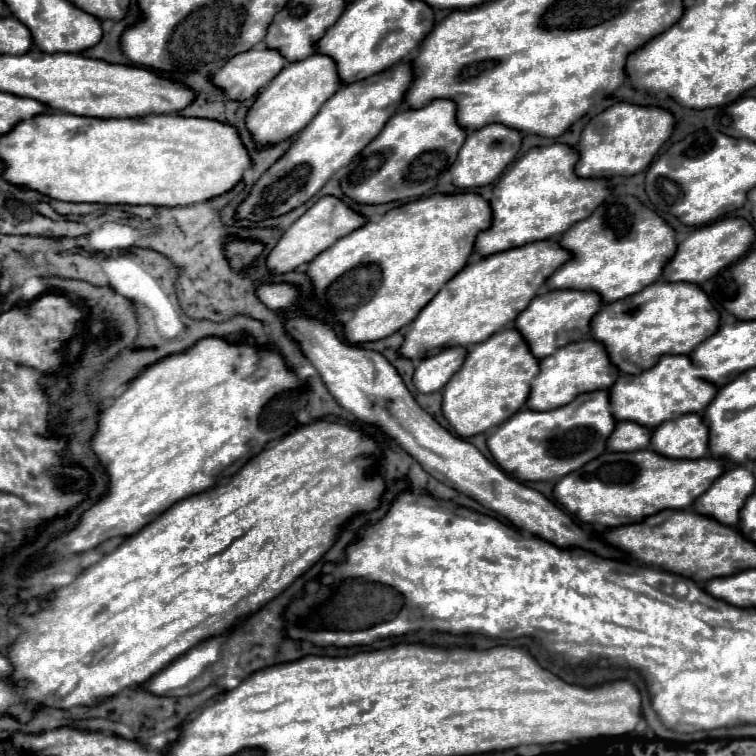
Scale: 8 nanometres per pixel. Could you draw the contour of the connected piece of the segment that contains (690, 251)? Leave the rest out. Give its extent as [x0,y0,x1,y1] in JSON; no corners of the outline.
[662,217,754,285]

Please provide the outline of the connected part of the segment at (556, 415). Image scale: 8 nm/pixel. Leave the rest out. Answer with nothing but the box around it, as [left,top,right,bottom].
[486,391,614,481]

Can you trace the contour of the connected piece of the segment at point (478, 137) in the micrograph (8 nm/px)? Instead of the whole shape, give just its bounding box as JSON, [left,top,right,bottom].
[452,125,520,189]

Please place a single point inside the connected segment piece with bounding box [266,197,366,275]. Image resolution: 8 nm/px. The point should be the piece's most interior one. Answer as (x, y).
(328, 220)

